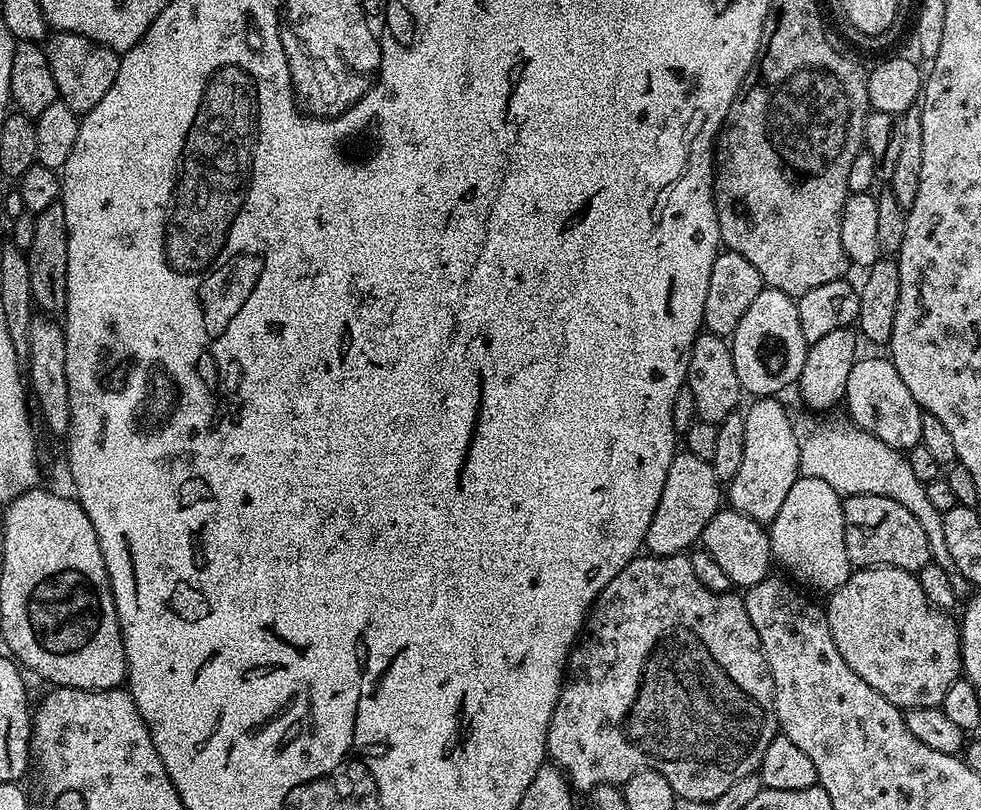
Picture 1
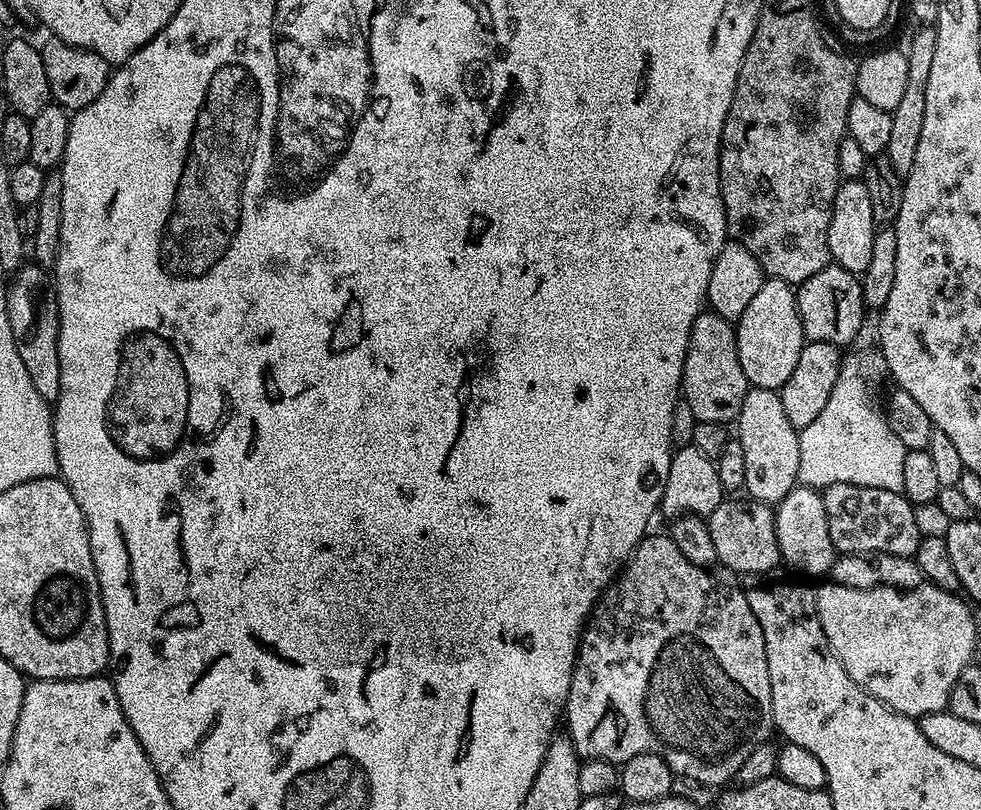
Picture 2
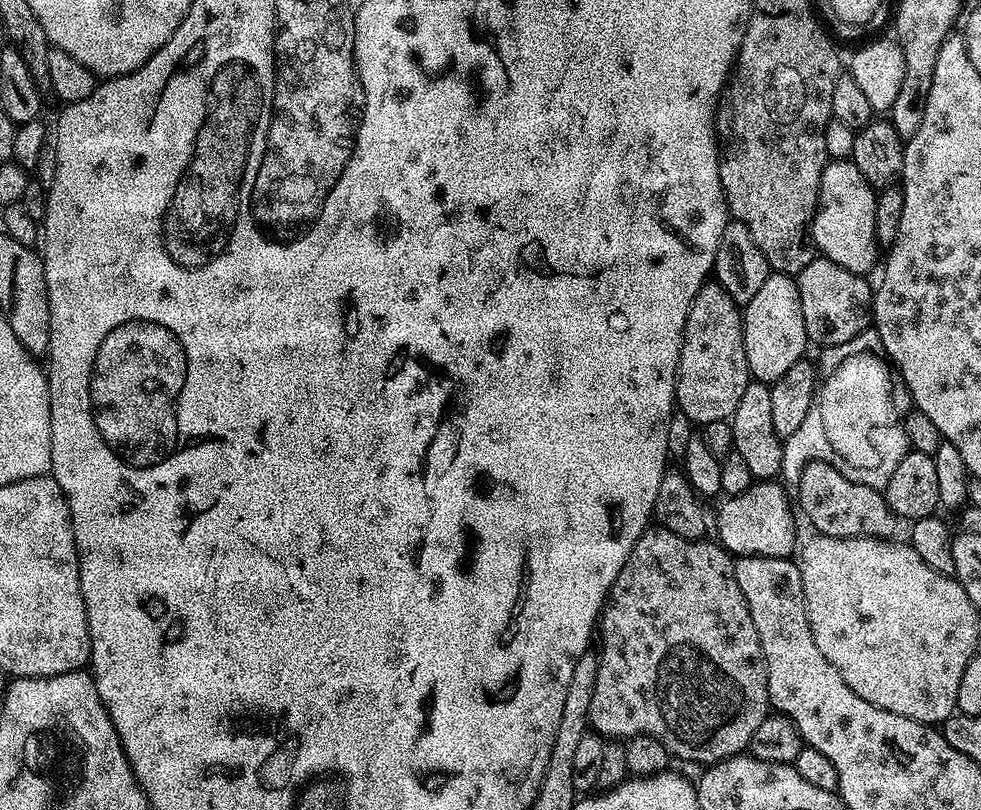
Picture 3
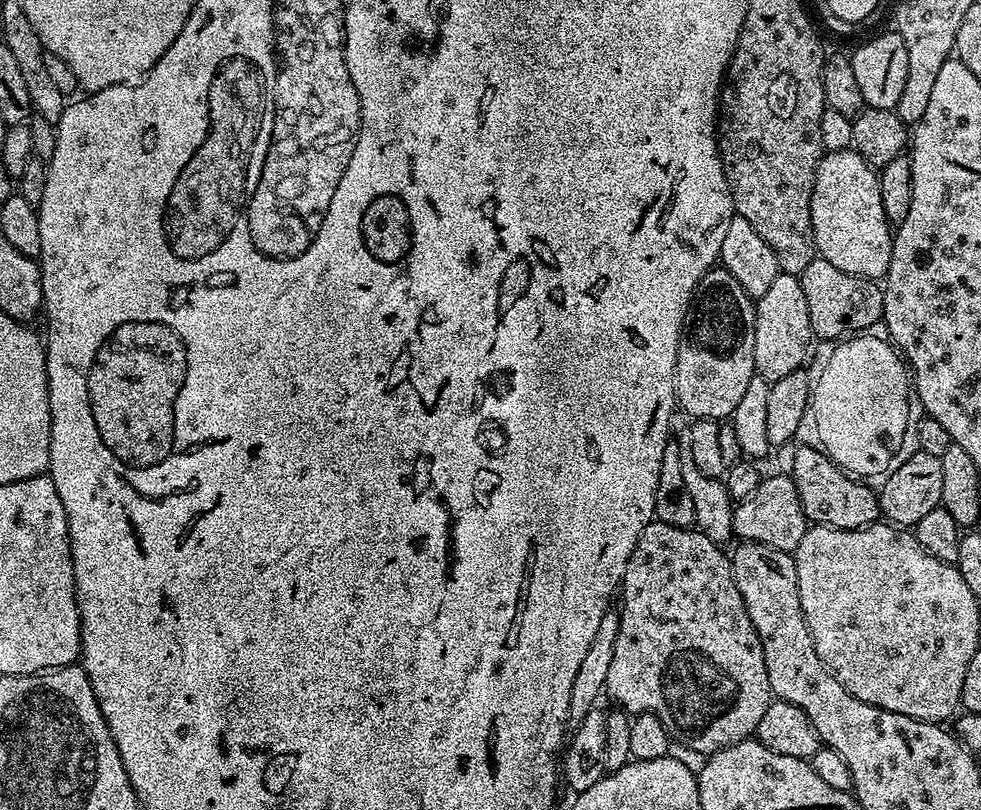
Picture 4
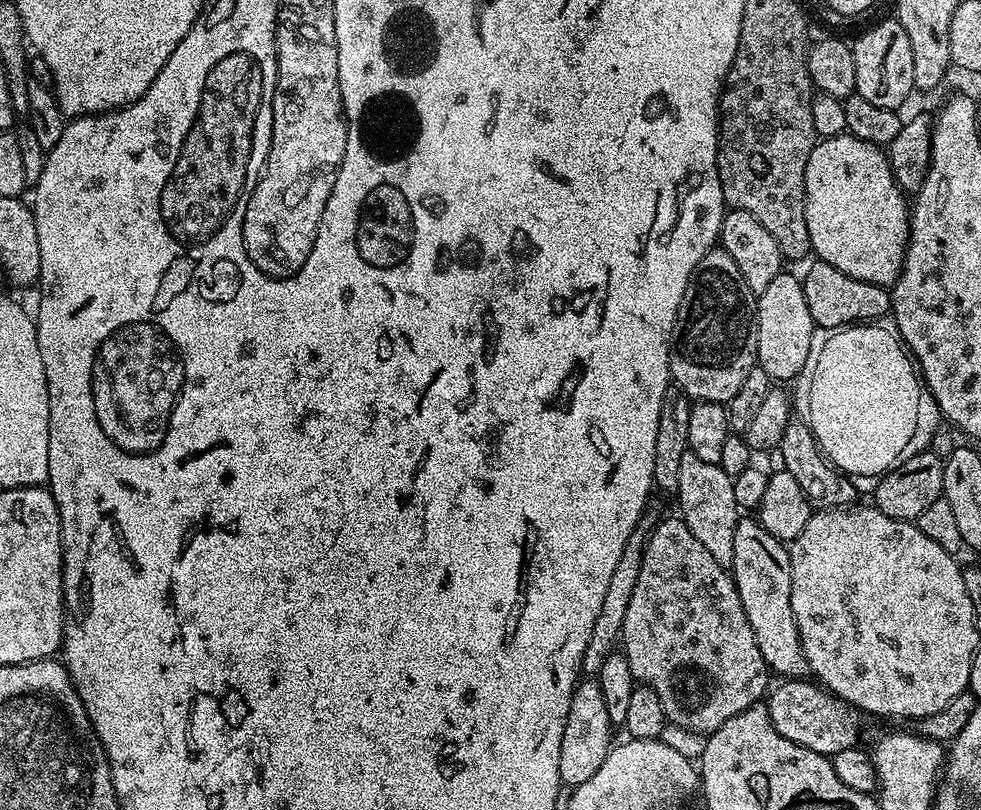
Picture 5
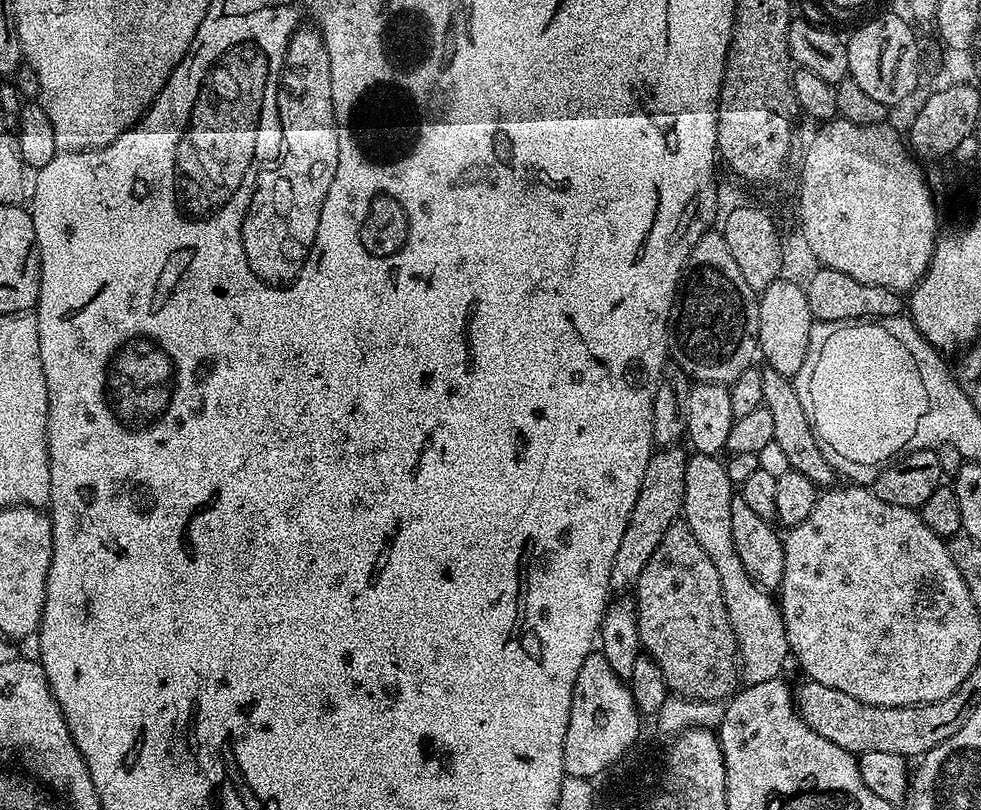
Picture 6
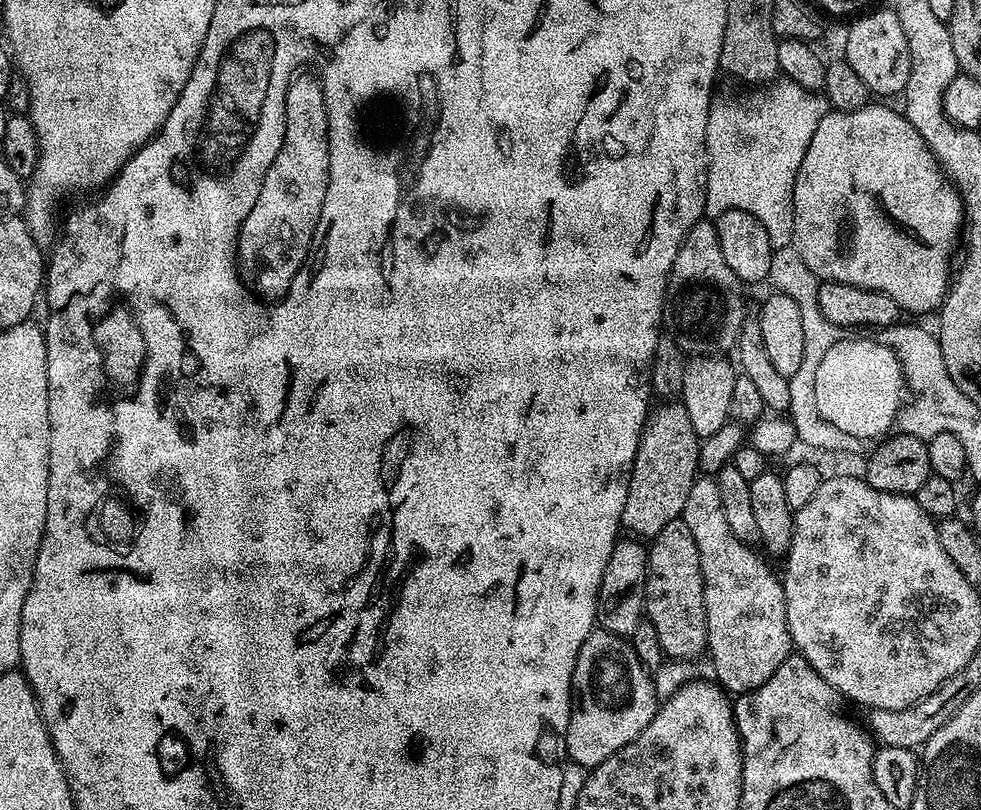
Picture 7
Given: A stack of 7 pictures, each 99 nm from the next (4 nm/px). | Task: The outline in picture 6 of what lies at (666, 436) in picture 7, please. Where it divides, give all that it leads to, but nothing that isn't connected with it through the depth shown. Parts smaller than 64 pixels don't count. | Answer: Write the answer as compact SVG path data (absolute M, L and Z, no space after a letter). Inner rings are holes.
M664 446L652 453L638 490L638 502L634 502L634 510L626 522L626 534L622 534L618 554L614 554L614 566L610 570L613 593L624 594L635 589L642 570L646 570L646 562L650 562L654 550L658 550L658 542L662 542L662 534L666 534L666 530L681 519L688 465L688 456L682 449L680 446Z

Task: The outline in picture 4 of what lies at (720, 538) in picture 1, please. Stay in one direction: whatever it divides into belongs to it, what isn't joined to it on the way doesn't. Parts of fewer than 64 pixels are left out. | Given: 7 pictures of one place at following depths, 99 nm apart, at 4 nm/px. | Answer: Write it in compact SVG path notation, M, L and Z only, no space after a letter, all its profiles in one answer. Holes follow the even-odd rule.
M791 475L768 476L760 481L758 490L750 498L739 501L732 510L732 531L741 541L762 542L774 546L774 550L795 553L802 534L810 527L804 515L802 502L798 498L798 486L794 486Z

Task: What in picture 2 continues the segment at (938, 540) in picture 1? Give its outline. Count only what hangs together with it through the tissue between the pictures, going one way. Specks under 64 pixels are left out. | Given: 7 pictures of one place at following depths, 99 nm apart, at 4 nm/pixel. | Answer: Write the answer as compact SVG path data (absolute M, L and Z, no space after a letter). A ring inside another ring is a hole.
M842 383L844 388L837 388L836 396L830 394L830 402L818 414L820 420L828 420L832 428L836 428L836 436L840 440L832 440L832 456L840 456L840 460L832 460L832 464L812 464L812 428L806 426L808 432L799 429L800 461L798 462L798 481L801 485L815 485L816 476L824 476L825 485L846 482L856 484L860 488L881 488L891 492L902 493L902 462L905 446L890 430L885 415L876 409L874 400L864 400L864 392L860 392L862 384Z

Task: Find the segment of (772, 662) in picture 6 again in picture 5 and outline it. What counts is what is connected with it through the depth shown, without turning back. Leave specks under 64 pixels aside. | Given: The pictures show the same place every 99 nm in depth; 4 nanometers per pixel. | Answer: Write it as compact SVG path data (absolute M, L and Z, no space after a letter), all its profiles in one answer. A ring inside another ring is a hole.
M688 451L682 454L678 473L678 490L675 499L680 499L678 515L690 526L690 534L706 546L706 551L714 557L723 568L731 569L732 551L734 550L734 526L738 519L738 509L734 502L732 477L714 462L702 462L698 454Z

